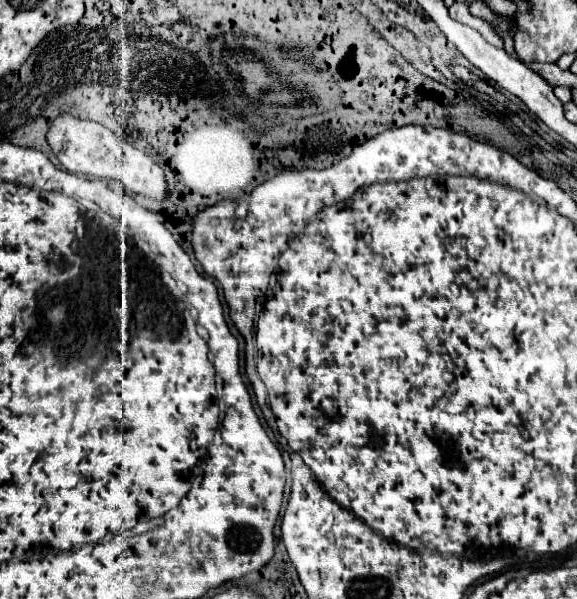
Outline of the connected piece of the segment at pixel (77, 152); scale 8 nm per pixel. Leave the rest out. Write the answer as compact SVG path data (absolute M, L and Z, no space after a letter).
M60 114L48 124L46 140L56 158L60 160L60 164L72 174L84 174L88 178L98 180L118 180L126 190L134 192L136 196L152 200L168 198L162 168L156 162L152 162L144 152L120 140L112 130L104 128L98 122L80 120L70 114Z

